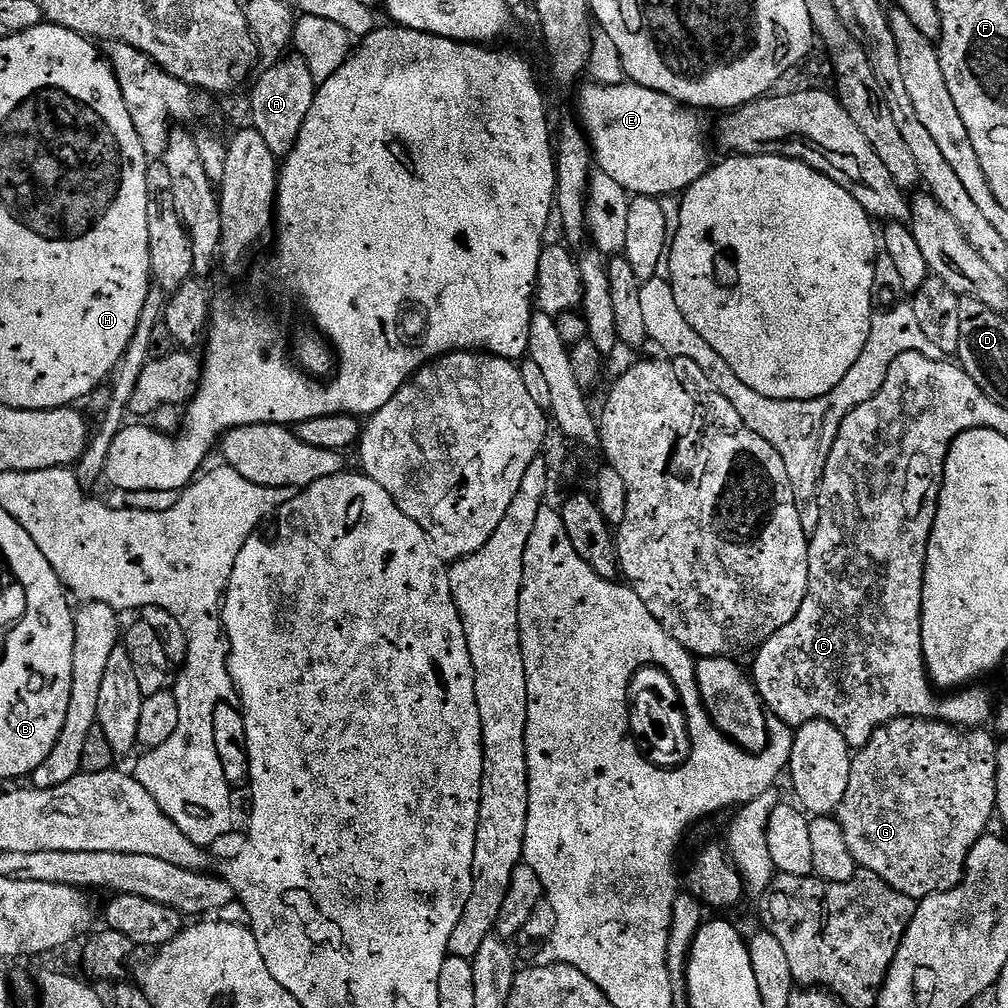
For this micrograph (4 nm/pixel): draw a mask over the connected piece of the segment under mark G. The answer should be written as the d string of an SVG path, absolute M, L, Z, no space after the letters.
M899 716L897 720L892 720L888 724L884 724L879 730L870 738L870 742L866 742L866 746L859 749L852 757L852 769L850 770L850 782L847 783L845 797L842 798L840 807L836 809L835 819L840 821L842 826L842 834L846 834L846 846L850 846L850 854L856 859L857 865L865 872L873 872L878 874L878 878L882 878L890 886L894 886L894 890L898 890L902 894L912 897L913 900L919 902L926 896L932 896L935 892L945 892L946 890L954 890L960 887L962 878L964 877L964 867L966 866L966 858L970 854L970 850L974 846L974 842L978 842L978 838L985 835L989 831L988 823L994 820L994 813L996 810L996 749L998 747L998 740L995 740L990 733L984 732L983 727L965 730L955 724L945 724L942 720L933 718L925 718L922 716Z

